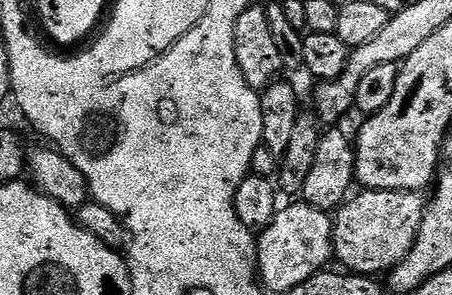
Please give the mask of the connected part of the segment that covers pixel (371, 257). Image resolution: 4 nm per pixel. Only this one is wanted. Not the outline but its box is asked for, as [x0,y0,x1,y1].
[333,189,426,275]

